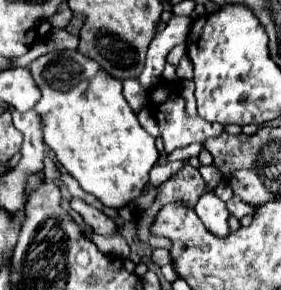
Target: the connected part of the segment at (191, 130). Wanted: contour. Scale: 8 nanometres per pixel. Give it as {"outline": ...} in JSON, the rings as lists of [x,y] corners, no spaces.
{"outline":[[[162,81],[150,91],[150,109],[158,121],[160,135],[164,137],[164,151],[172,153],[174,149],[188,147],[190,143],[204,145],[206,139],[218,137],[224,127],[218,123],[208,123],[200,117],[190,119],[184,113],[184,99],[174,91],[168,81]]]}

